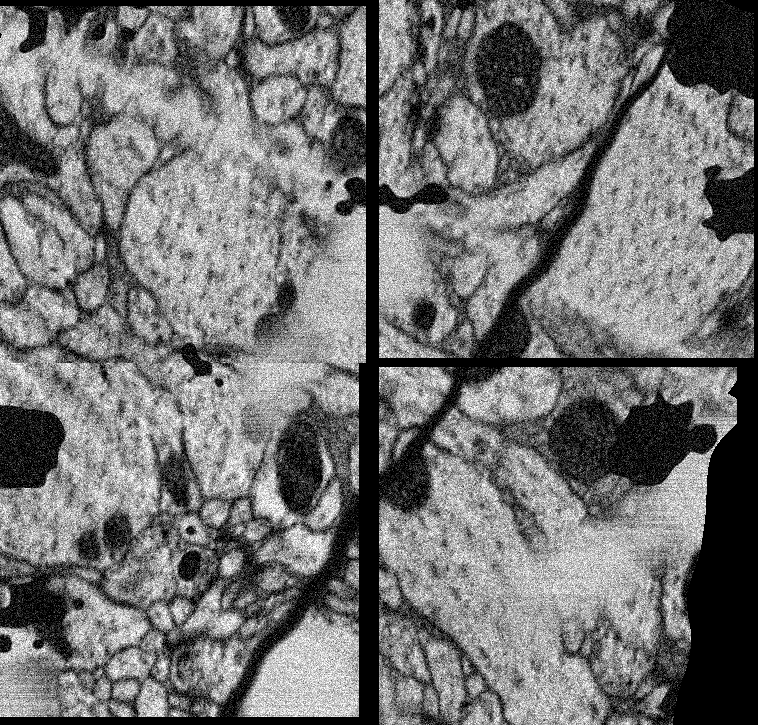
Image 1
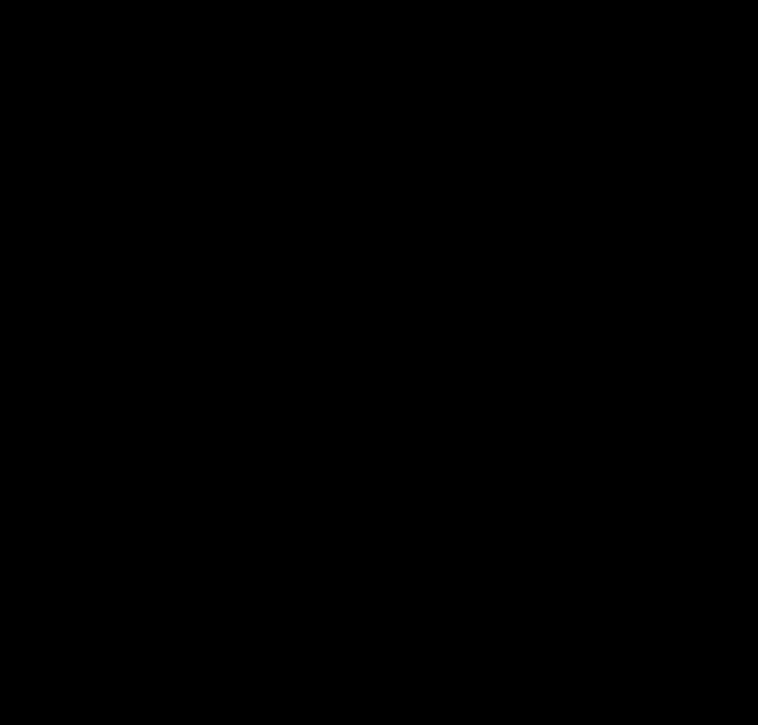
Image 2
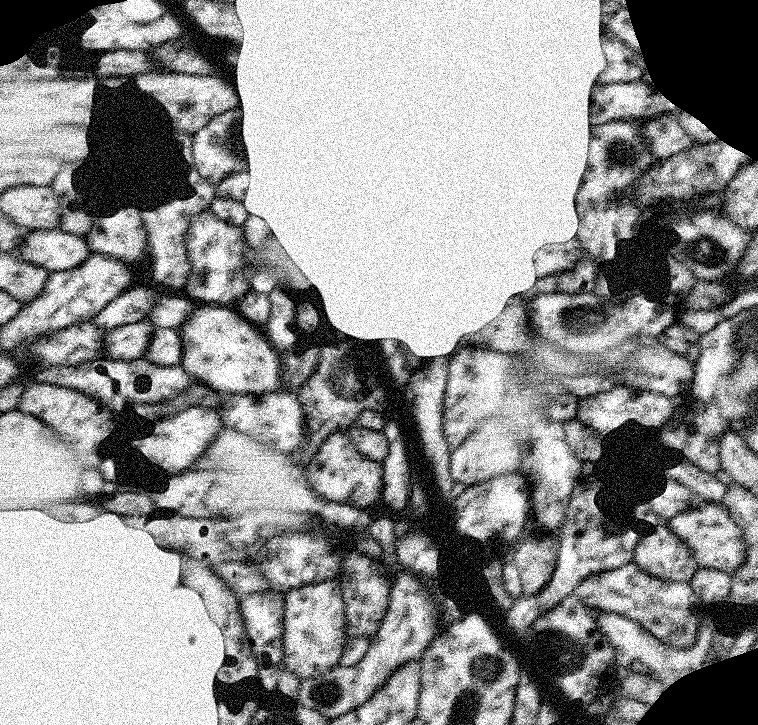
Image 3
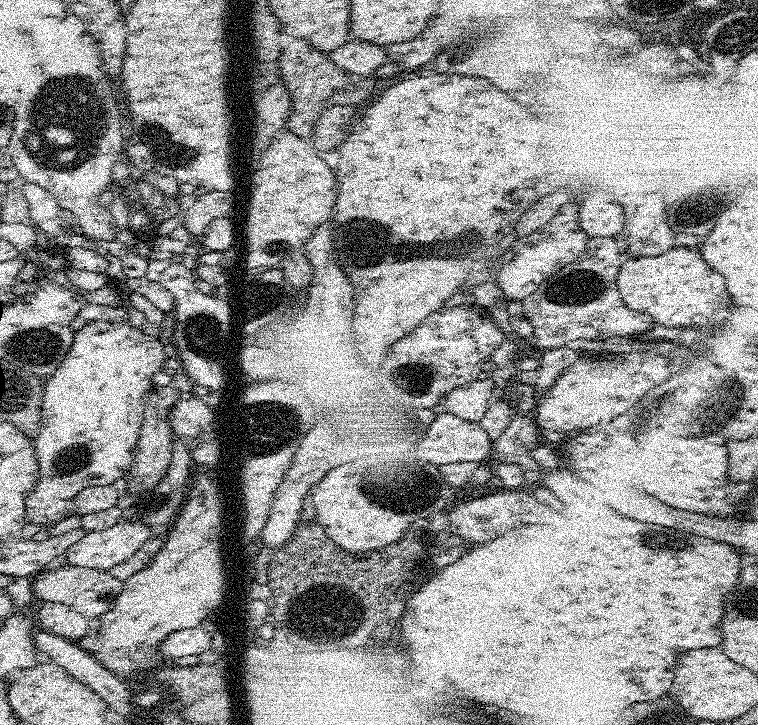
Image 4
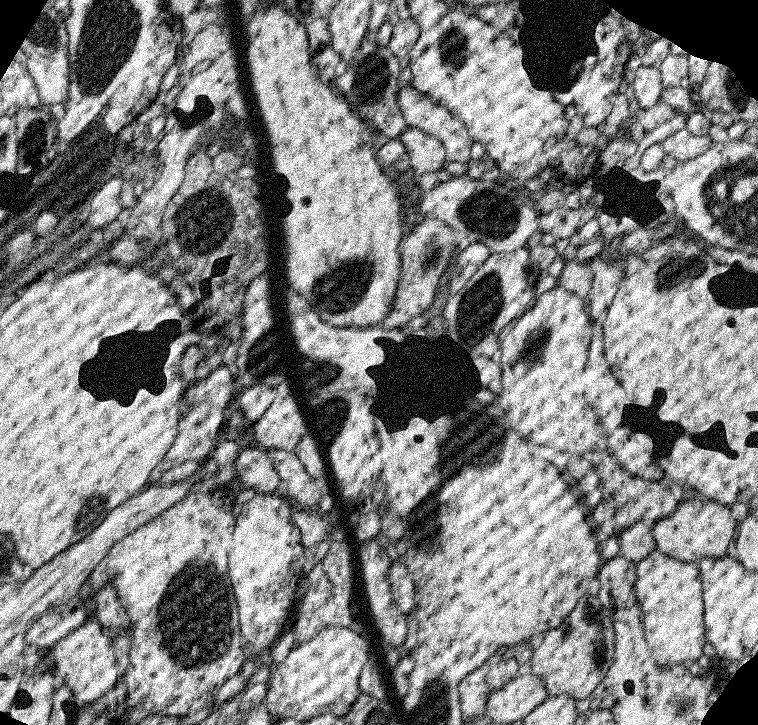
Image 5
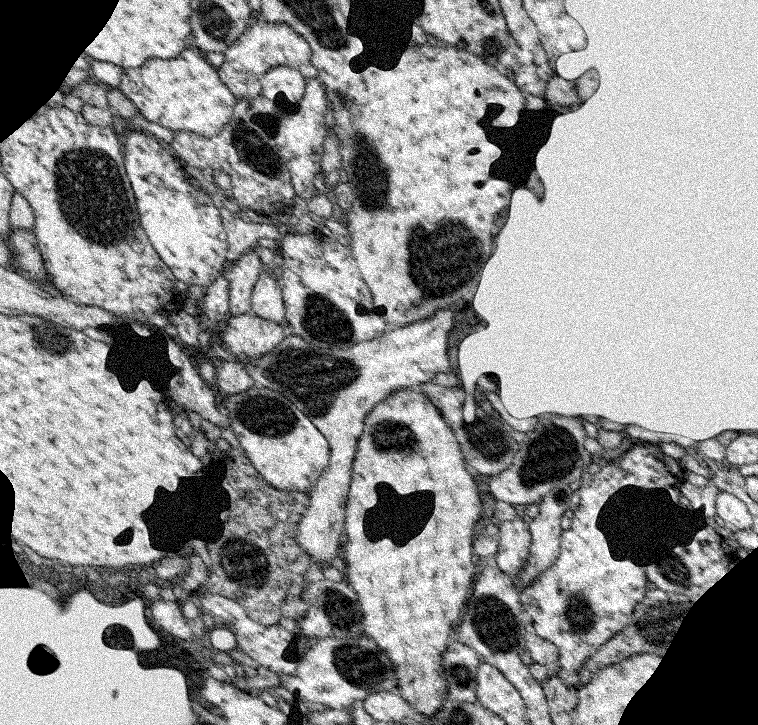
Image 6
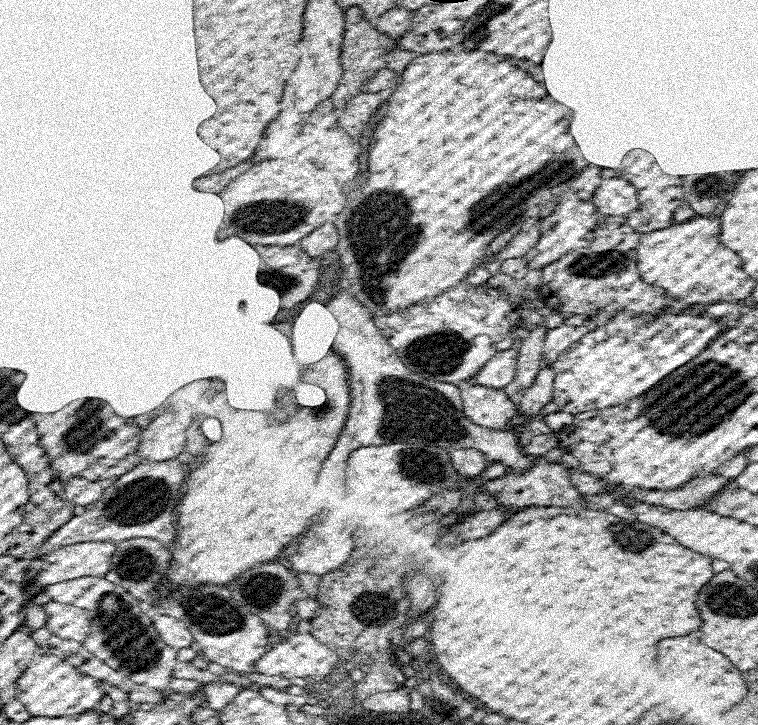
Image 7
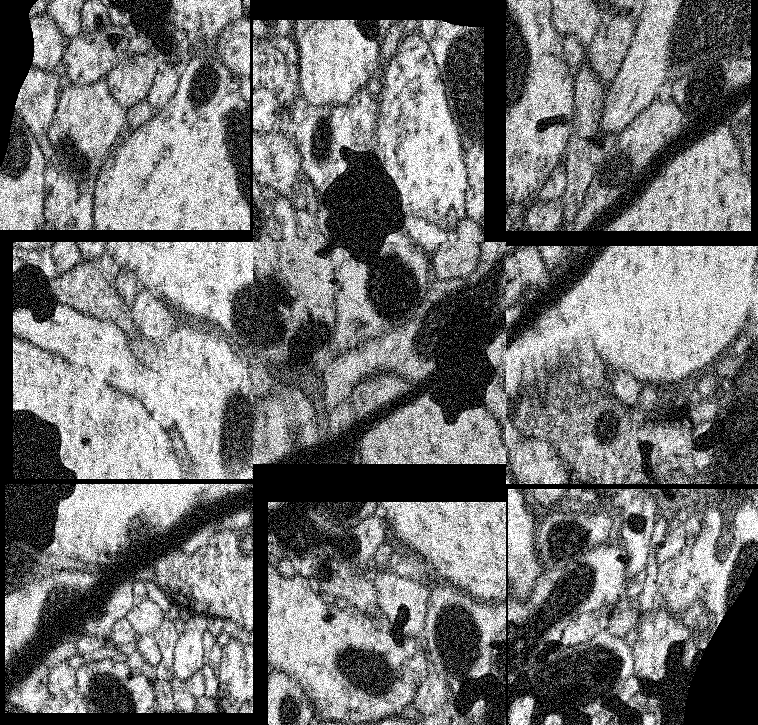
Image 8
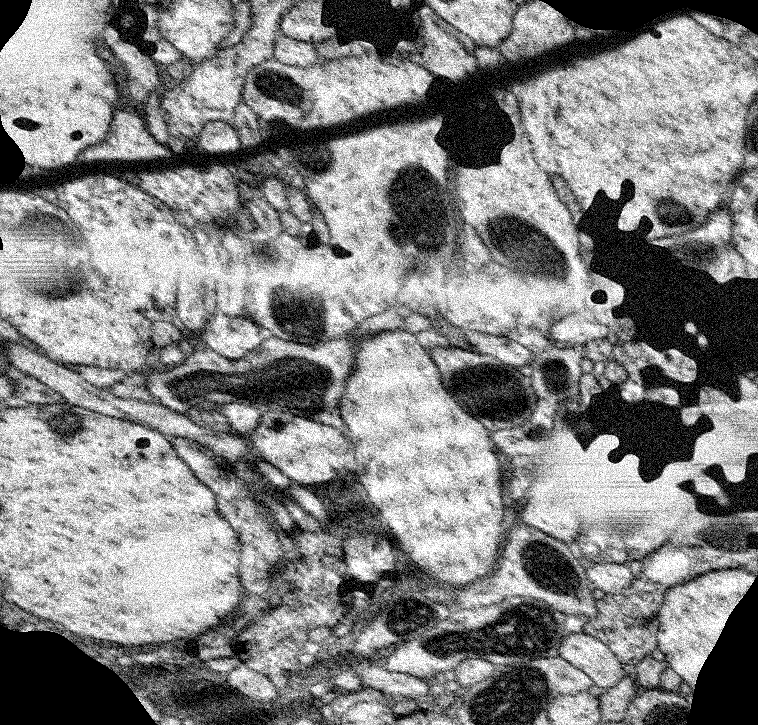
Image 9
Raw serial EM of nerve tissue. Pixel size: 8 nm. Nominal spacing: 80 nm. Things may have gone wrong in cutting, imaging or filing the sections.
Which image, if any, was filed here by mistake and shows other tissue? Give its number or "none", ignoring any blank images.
3

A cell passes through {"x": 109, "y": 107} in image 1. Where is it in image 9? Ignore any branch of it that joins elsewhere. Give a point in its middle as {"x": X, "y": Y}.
{"x": 215, "y": 88}

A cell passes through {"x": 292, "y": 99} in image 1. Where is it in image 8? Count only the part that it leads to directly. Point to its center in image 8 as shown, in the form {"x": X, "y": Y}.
{"x": 262, "y": 109}

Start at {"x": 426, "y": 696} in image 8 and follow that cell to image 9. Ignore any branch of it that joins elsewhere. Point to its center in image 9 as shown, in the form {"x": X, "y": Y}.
{"x": 611, "y": 578}

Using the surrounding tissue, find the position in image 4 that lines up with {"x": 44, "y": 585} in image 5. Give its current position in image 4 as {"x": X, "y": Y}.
{"x": 744, "y": 544}

